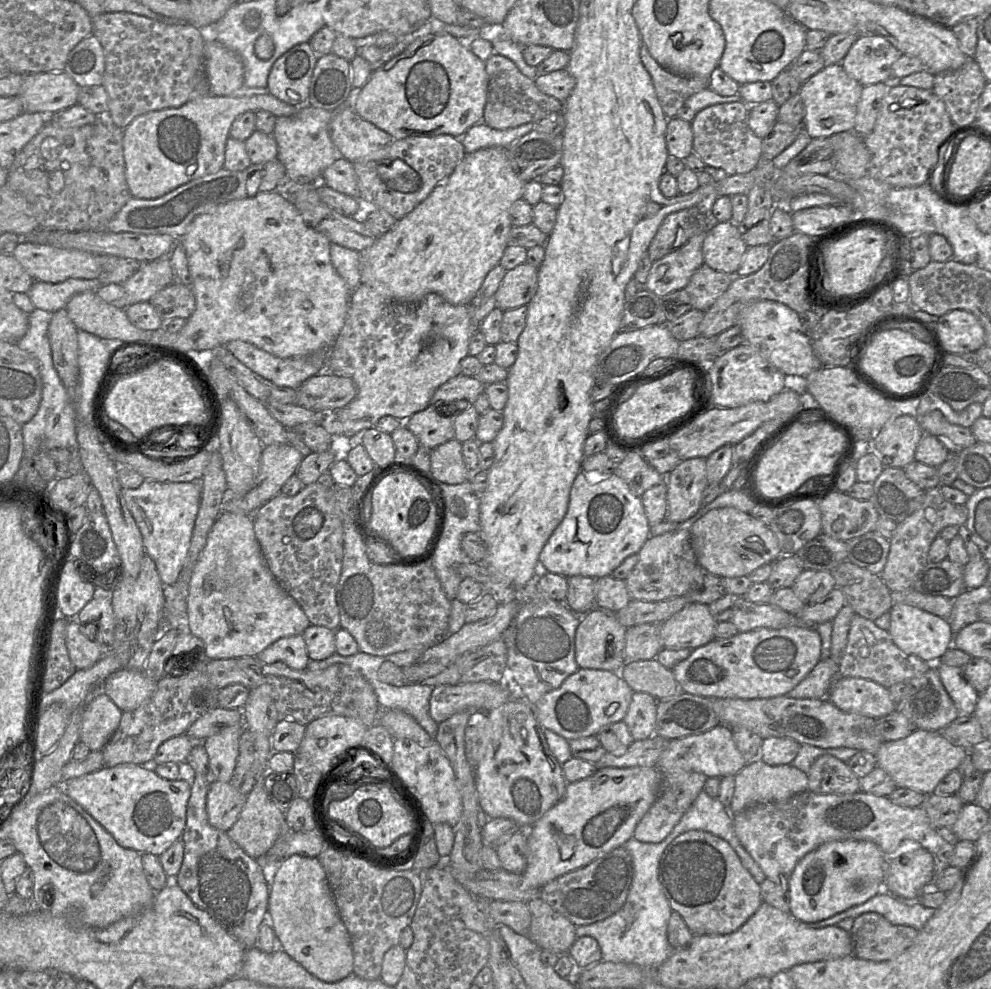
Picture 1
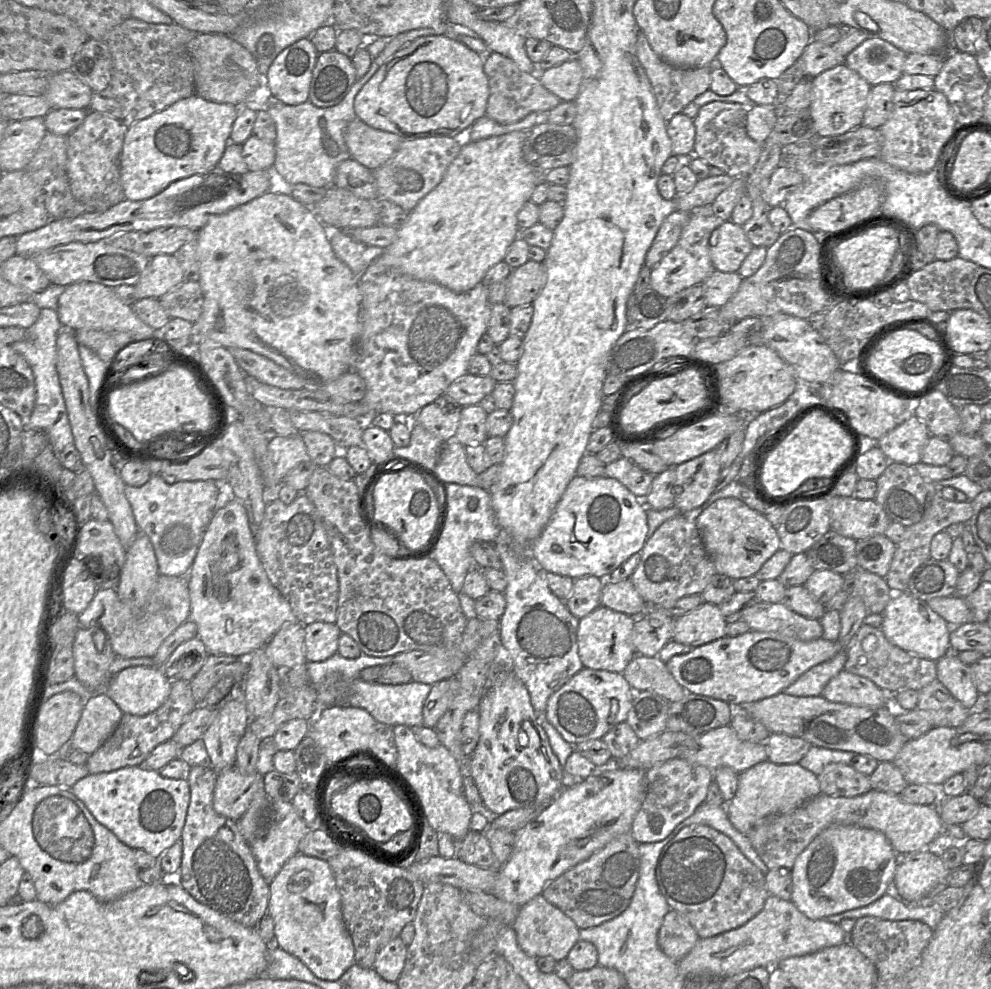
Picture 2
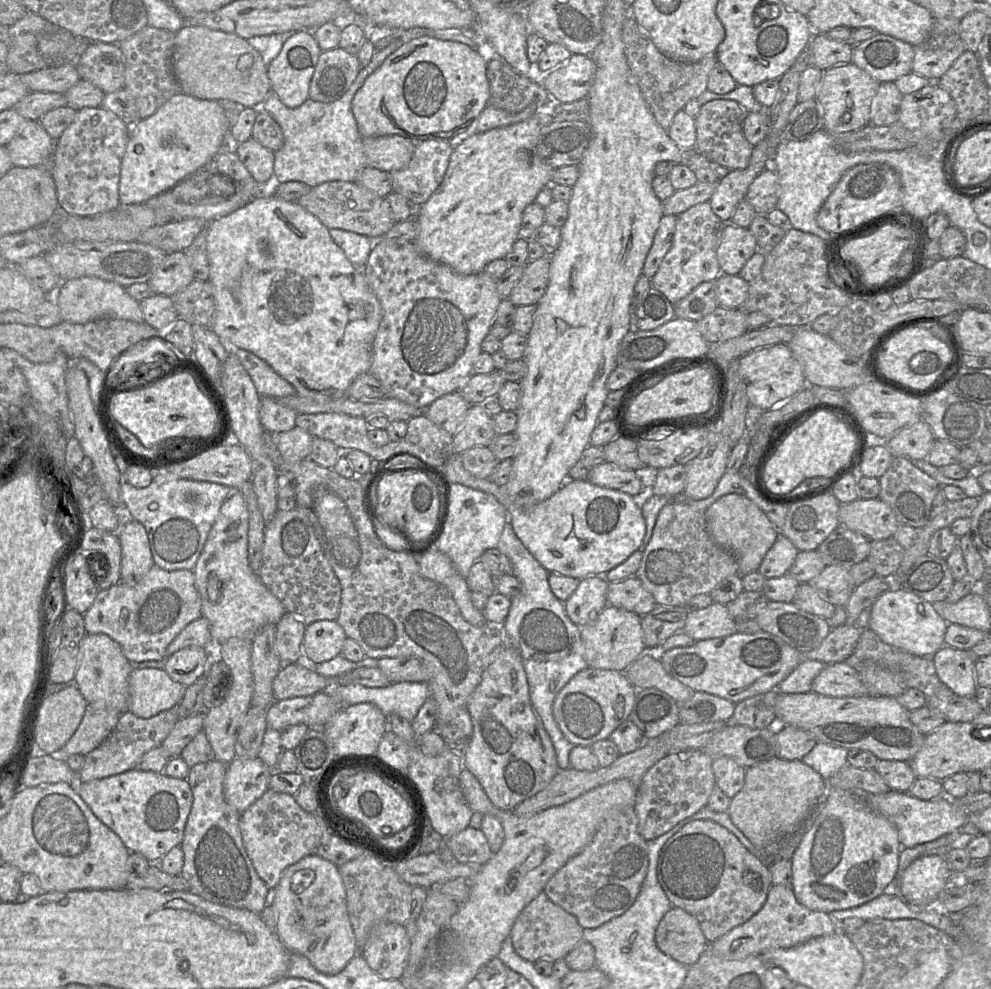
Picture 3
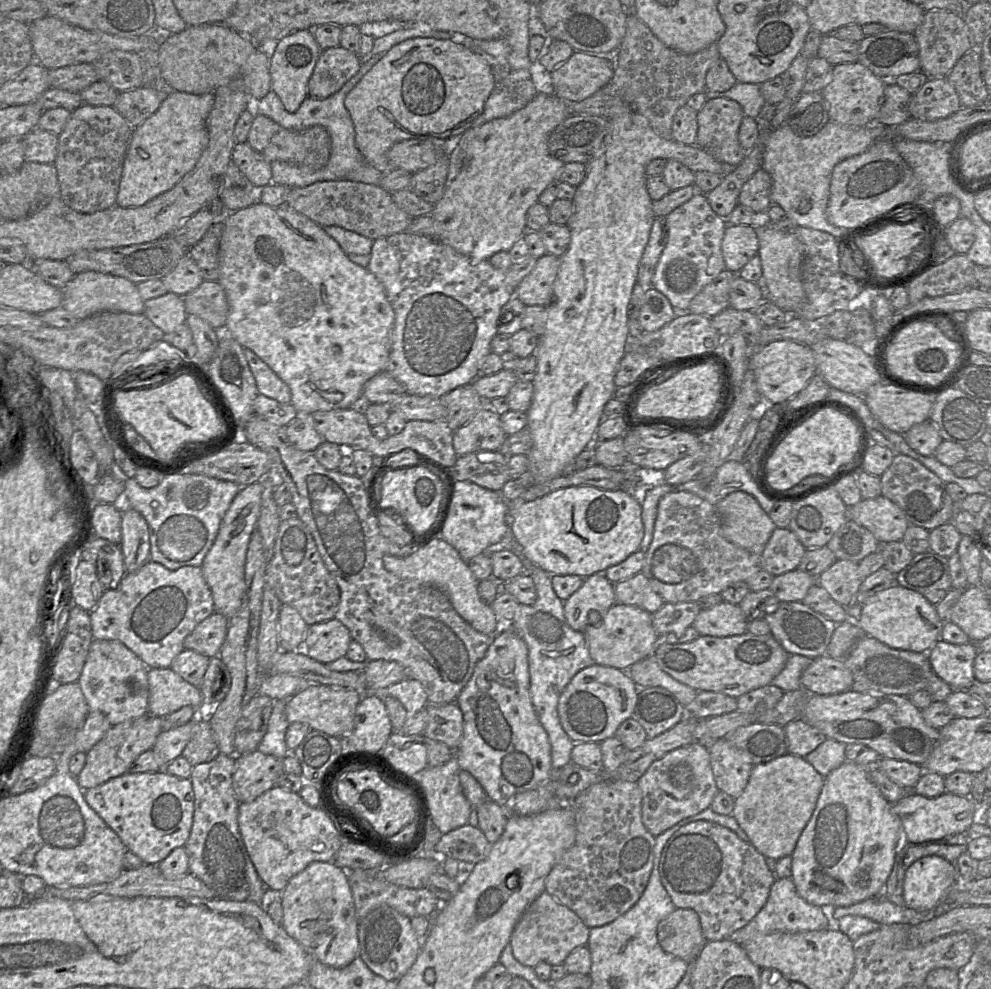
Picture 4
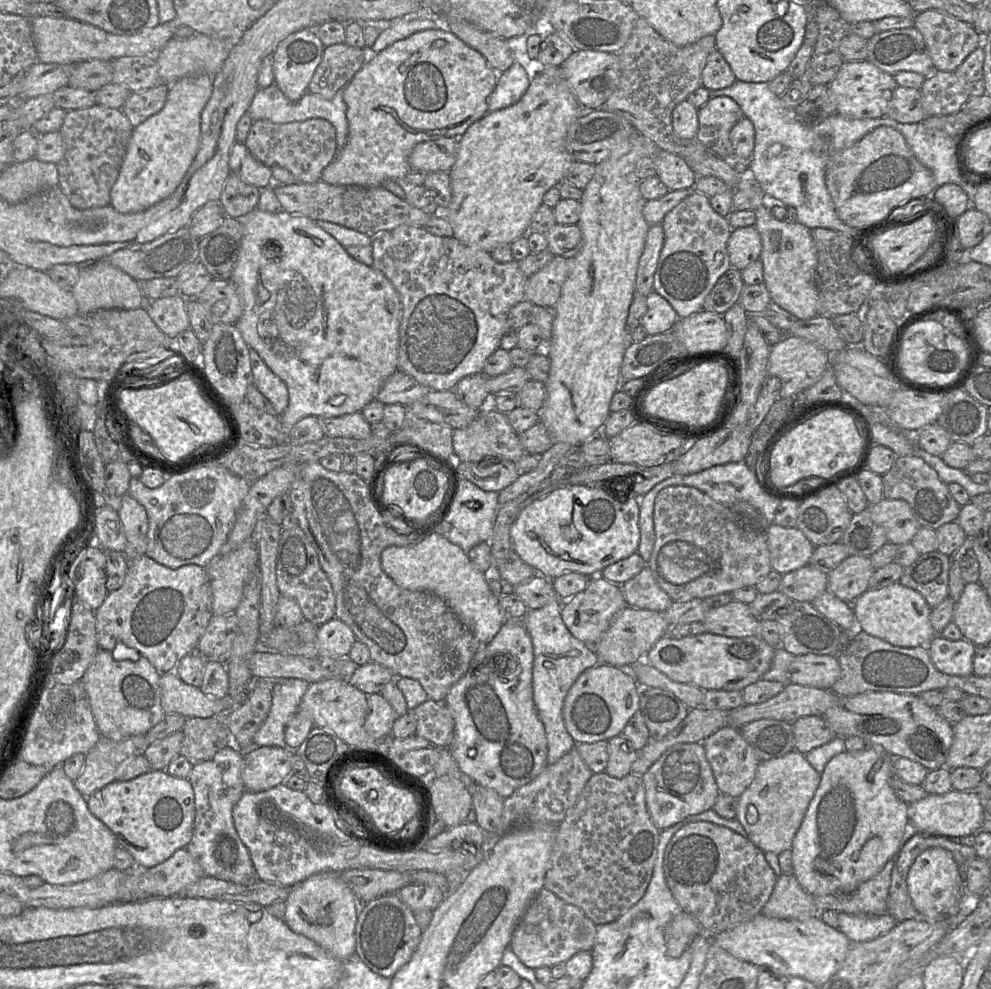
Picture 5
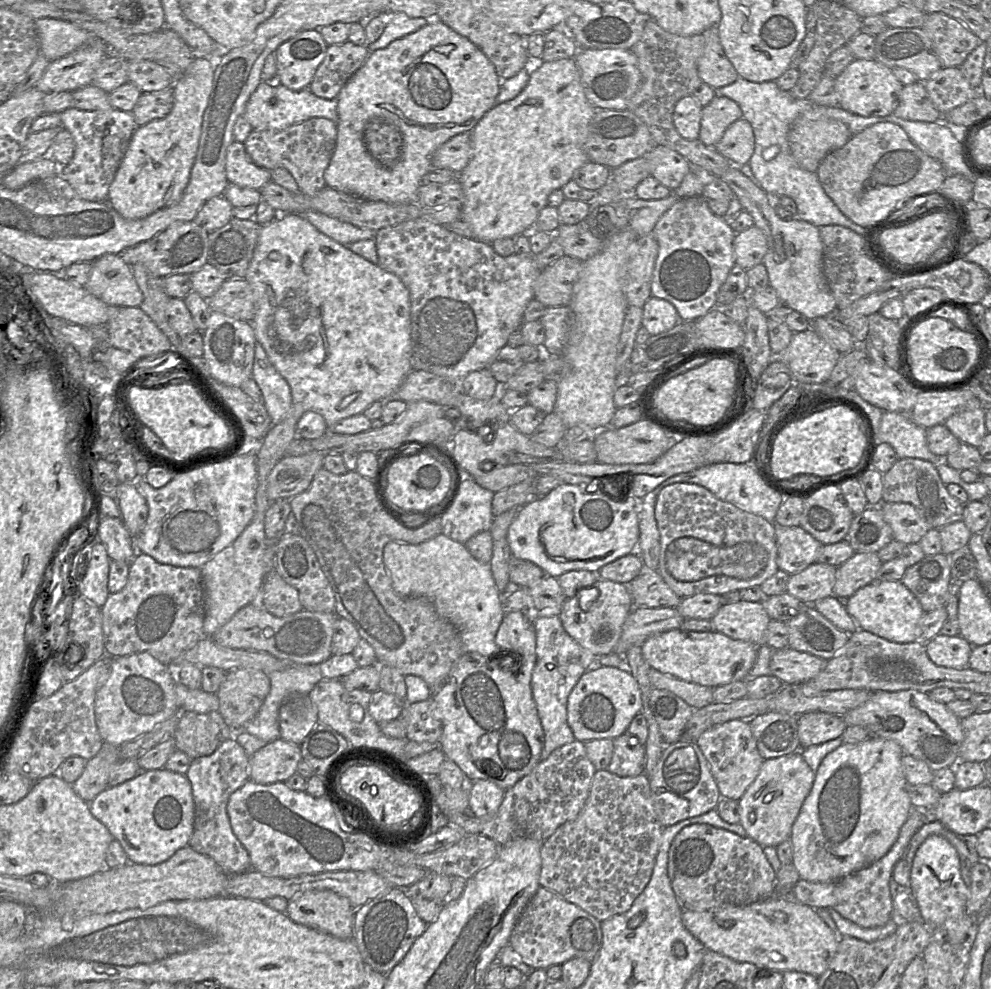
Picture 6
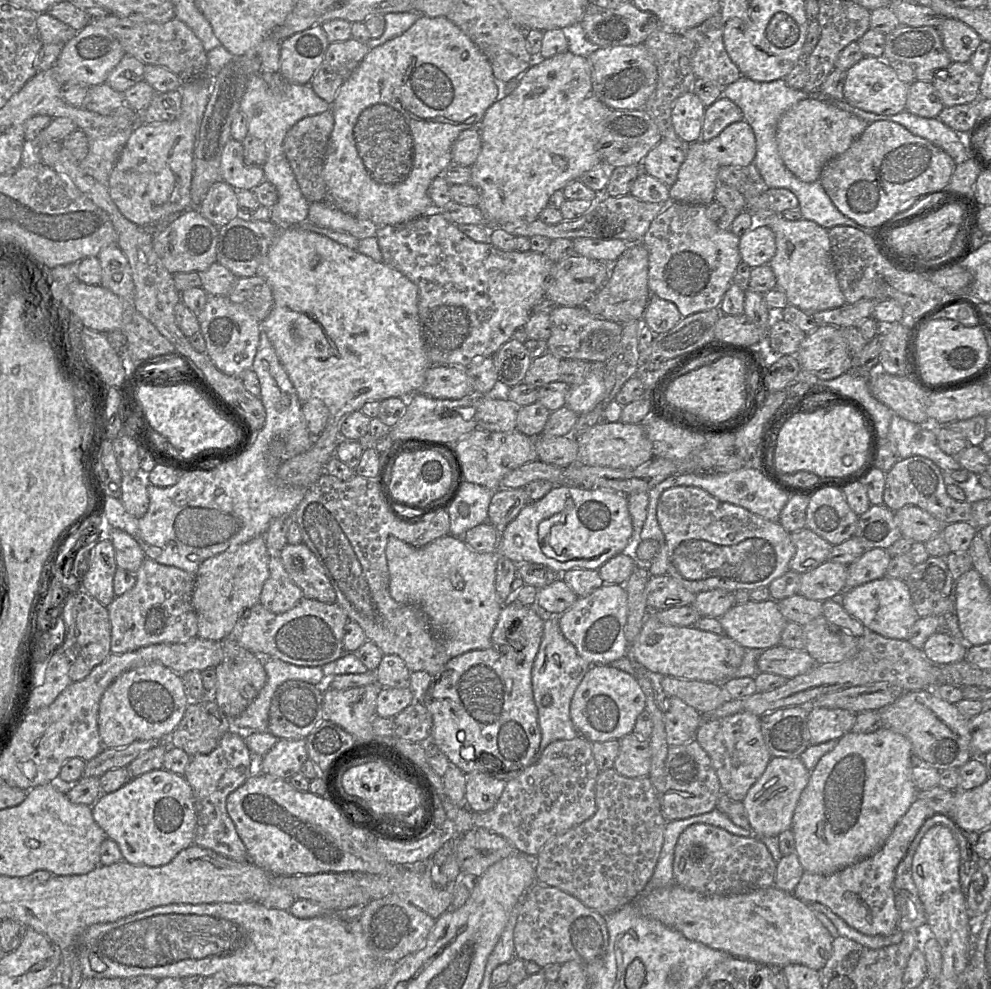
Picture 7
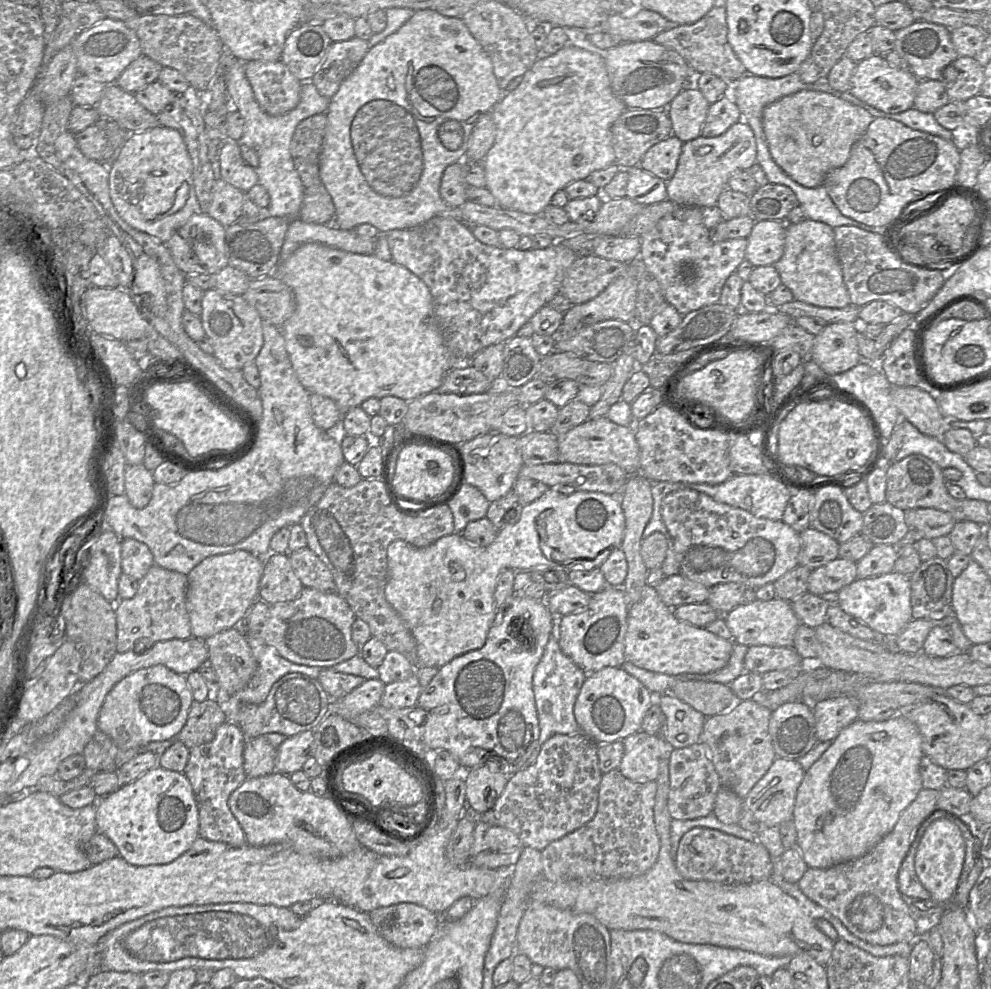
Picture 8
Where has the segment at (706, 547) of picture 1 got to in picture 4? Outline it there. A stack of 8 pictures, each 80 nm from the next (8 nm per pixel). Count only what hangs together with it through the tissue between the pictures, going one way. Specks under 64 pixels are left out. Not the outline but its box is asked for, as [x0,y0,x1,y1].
[715,491,776,553]

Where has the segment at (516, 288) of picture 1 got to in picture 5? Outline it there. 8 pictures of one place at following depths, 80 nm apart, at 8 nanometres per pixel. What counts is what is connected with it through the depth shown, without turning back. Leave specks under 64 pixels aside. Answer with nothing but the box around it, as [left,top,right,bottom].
[525,255,570,307]

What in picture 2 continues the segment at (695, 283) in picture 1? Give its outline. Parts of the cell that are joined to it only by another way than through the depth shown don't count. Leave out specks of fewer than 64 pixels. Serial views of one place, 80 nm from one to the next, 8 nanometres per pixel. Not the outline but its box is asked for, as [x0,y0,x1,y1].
[701,270,742,307]

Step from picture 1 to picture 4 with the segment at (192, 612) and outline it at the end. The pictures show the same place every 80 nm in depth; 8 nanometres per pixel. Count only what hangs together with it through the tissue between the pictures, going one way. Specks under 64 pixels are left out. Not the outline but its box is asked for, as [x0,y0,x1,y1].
[201,482,264,619]

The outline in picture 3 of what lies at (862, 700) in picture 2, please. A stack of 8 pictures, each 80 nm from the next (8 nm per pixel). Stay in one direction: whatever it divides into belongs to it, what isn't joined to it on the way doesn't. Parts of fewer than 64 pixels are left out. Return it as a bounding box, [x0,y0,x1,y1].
[811,662,868,697]

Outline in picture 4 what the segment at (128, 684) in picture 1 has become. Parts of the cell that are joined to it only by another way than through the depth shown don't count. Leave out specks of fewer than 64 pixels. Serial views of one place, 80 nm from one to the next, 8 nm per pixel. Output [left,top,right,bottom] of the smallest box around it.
[148,668,208,717]

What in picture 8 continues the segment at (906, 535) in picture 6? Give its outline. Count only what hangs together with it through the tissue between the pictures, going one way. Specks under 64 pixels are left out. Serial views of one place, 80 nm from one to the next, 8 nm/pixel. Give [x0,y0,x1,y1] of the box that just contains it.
[905,508,957,539]

